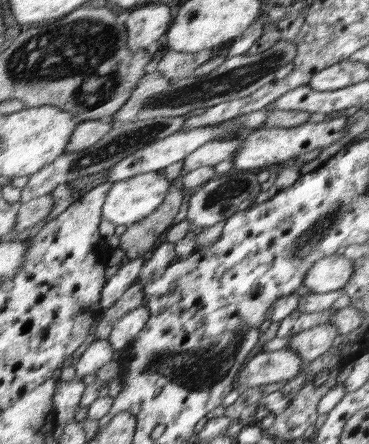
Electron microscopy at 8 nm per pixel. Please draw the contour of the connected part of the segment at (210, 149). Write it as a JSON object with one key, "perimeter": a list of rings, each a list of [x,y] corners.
{"perimeter":[[[238,137],[231,141],[212,140],[201,145],[196,151],[183,159],[182,173],[187,174],[203,166],[215,166],[227,159],[235,157],[235,153],[243,147],[243,138]]]}

